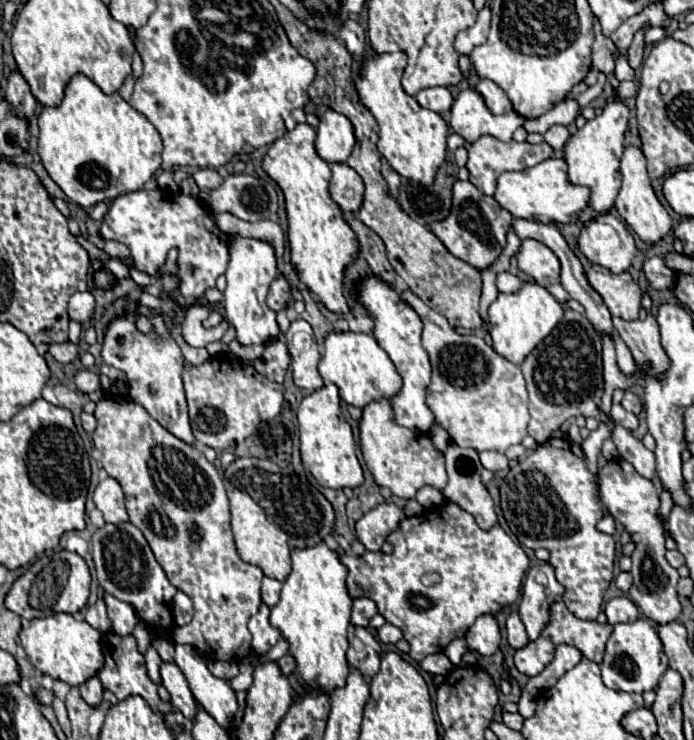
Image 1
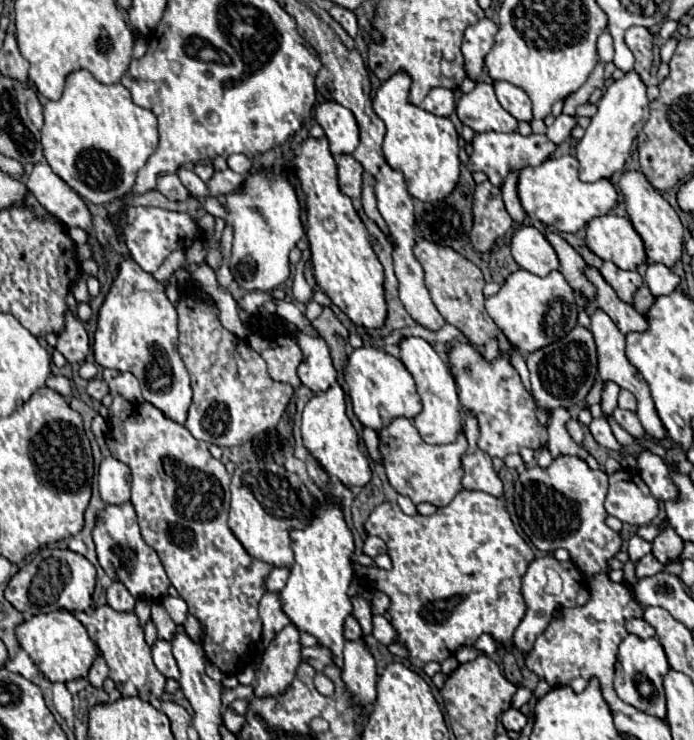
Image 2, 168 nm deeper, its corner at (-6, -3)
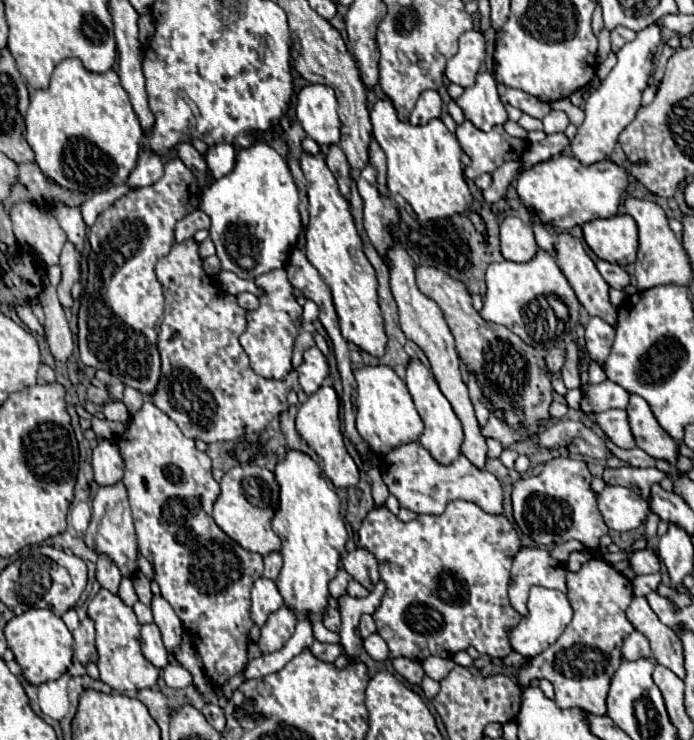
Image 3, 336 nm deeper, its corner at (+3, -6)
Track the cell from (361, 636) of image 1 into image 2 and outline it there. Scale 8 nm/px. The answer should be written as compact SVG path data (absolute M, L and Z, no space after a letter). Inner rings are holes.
M349 615L345 619L343 635L345 635L345 639L359 639L361 637L361 627L359 627L359 623L357 623L357 619L353 615Z

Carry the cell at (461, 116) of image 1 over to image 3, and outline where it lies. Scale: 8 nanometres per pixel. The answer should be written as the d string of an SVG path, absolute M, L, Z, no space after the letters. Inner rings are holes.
M490 72L478 74L476 84L466 88L464 94L456 98L456 104L462 108L464 118L482 132L490 132L494 126L508 120L508 112L500 102L496 80Z

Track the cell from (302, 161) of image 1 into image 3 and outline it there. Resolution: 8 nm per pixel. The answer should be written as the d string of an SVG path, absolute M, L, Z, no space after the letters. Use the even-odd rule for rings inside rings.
M304 152L300 158L302 158L302 172L306 178L308 212L310 212L310 222L306 226L306 256L310 264L320 272L322 280L332 292L342 336L354 342L358 348L370 352L372 356L382 356L386 346L386 334L376 296L376 274L372 264L362 252L362 240L356 232L350 214L350 204L338 192L336 178L330 172L326 156L322 152L318 154Z

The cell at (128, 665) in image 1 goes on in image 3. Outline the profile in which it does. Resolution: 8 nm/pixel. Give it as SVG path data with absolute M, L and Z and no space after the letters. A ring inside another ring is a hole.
M100 590L94 600L88 604L88 616L96 624L96 648L98 648L98 668L100 680L112 686L112 690L136 698L144 688L154 688L160 676L160 670L148 664L140 652L140 624L132 608L128 608L118 596L112 596L108 590Z

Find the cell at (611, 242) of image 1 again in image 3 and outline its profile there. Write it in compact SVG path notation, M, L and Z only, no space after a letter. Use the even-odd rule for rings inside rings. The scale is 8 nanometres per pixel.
M632 216L596 218L582 226L588 248L606 262L628 266L636 262L638 252L638 230Z

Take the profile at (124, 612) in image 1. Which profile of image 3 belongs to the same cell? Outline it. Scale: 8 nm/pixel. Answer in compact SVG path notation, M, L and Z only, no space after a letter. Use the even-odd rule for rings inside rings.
M98 556L98 566L96 566L96 580L100 582L100 586L112 594L118 594L118 586L120 586L120 570L112 564L112 560L108 560L108 556Z

